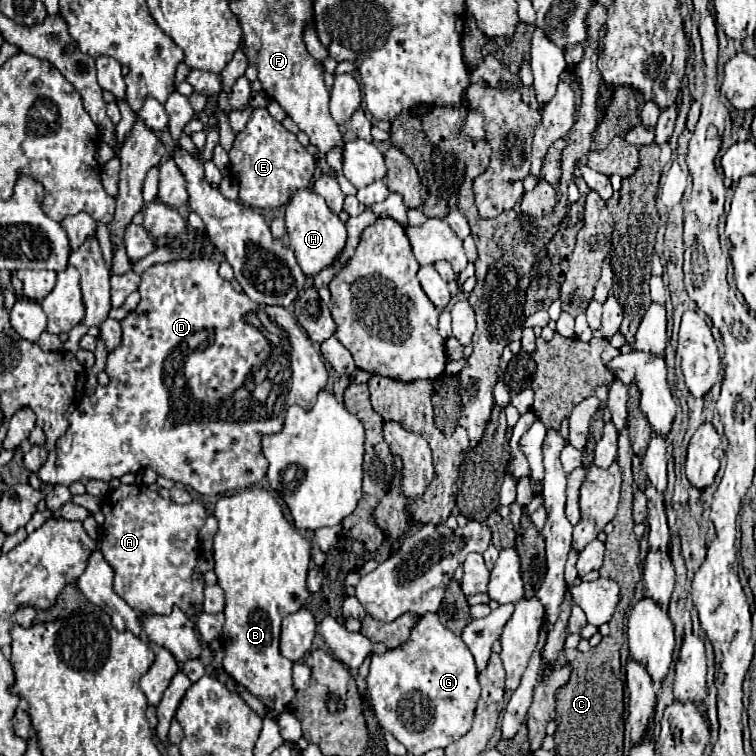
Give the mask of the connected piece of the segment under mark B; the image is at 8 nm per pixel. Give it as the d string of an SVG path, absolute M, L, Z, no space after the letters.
M248 487L236 495L222 497L216 503L214 515L218 519L218 533L214 537L214 559L218 585L226 593L226 623L224 623L224 669L246 687L252 695L266 701L276 701L274 709L282 713L292 701L296 689L292 683L292 661L280 655L280 623L284 615L298 611L308 595L306 577L310 563L310 543L286 521L276 499L260 487Z

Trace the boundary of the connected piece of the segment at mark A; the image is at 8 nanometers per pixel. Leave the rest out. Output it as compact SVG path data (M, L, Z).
M120 485L104 501L106 521L102 525L100 549L104 551L106 561L114 569L114 591L138 613L160 613L168 615L172 605L178 605L186 615L202 613L202 591L204 581L194 575L196 559L200 555L198 531L206 521L206 511L200 501L188 505L178 505L174 501L162 499L156 491L150 491L146 485Z

